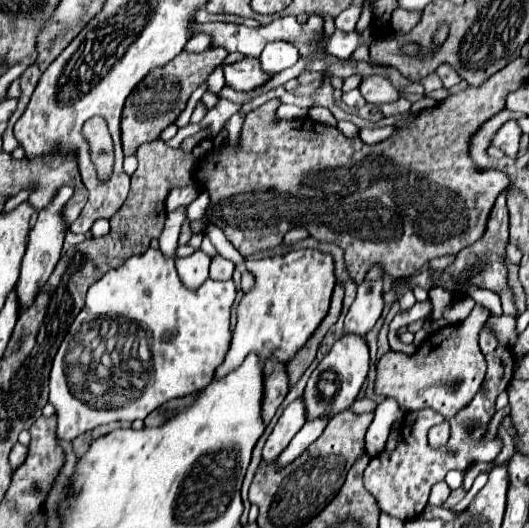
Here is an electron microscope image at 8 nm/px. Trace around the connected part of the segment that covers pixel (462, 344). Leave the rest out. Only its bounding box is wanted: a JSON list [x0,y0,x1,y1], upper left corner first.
[374,305,488,417]

